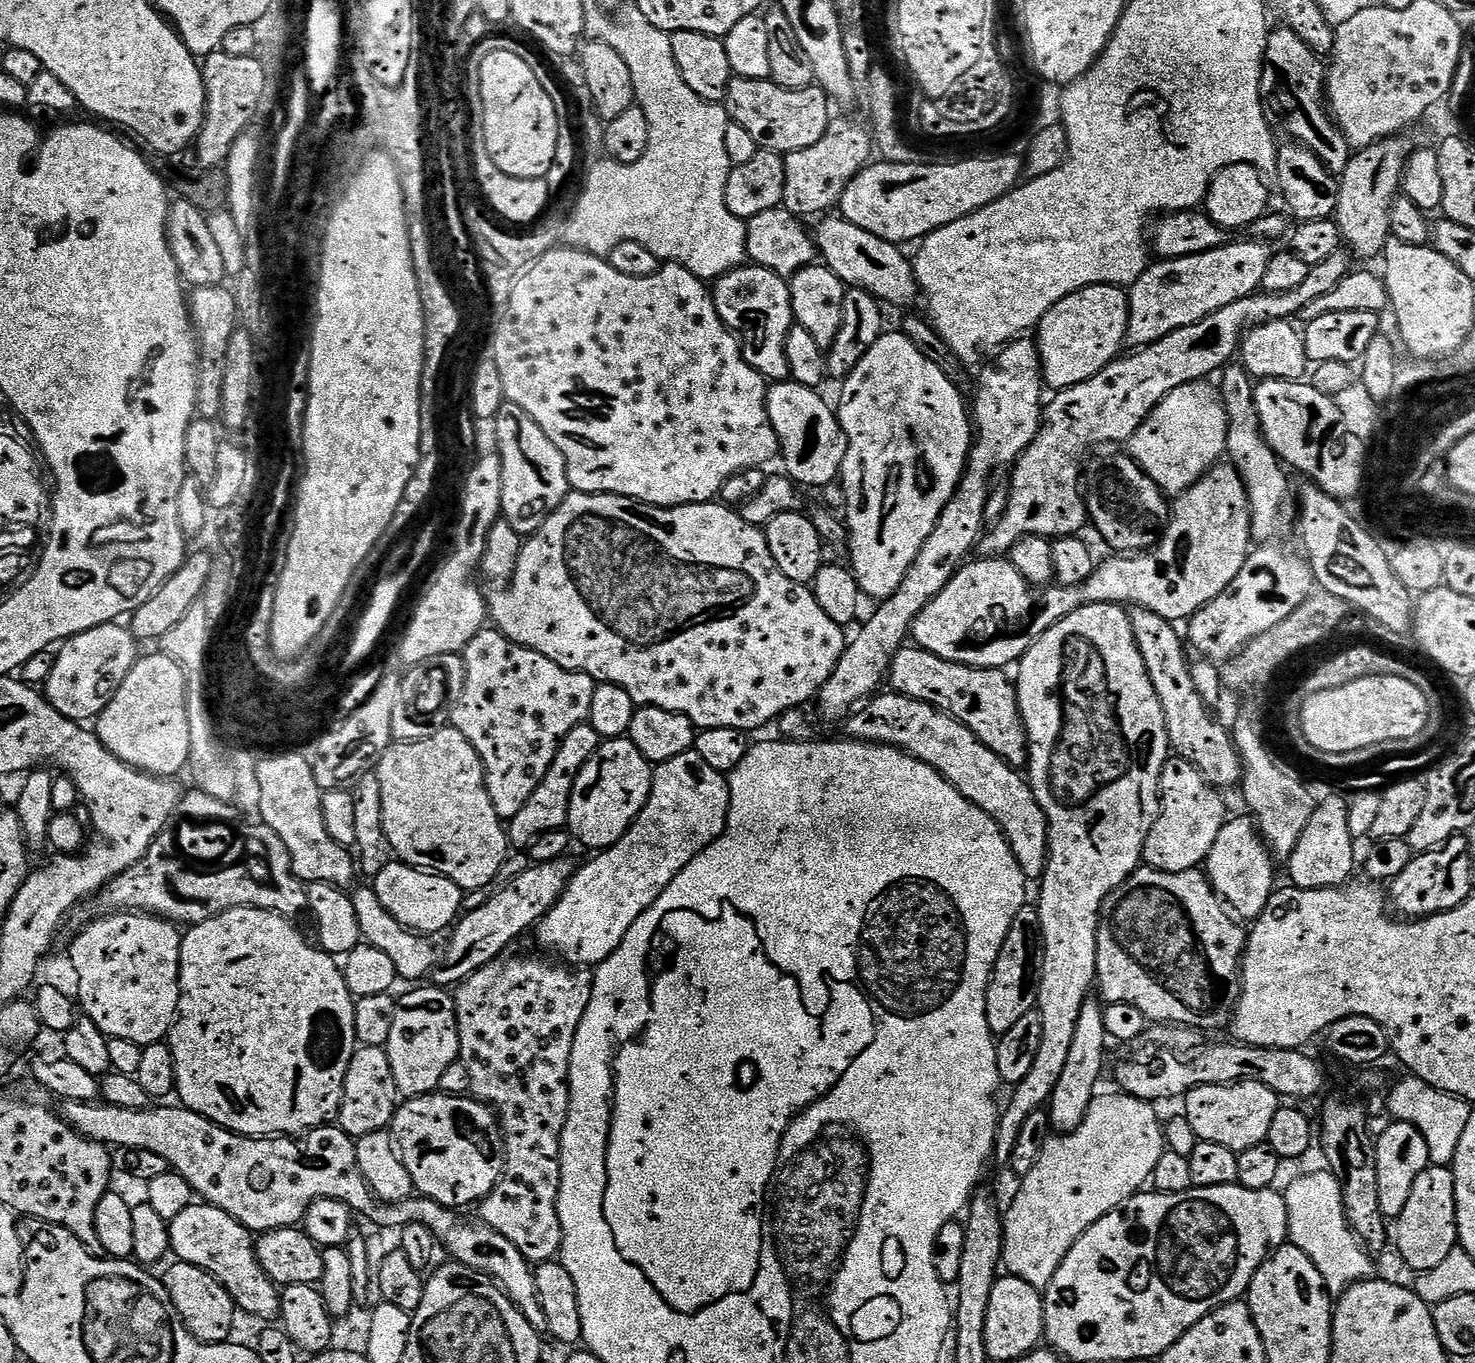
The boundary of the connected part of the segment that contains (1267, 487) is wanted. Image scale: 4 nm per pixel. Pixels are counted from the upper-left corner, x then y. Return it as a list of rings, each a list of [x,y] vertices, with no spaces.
[[[1232,362],[1227,365],[1223,369],[1222,375],[1219,377],[1220,384],[1218,383],[1218,391],[1220,393],[1220,399],[1224,402],[1224,409],[1228,411],[1228,446],[1226,449],[1227,459],[1231,462],[1232,466],[1238,470],[1238,474],[1244,480],[1244,485],[1246,486],[1246,490],[1248,491],[1248,505],[1250,506],[1250,510],[1252,511],[1252,534],[1253,537],[1257,541],[1260,542],[1276,542],[1280,535],[1283,534],[1284,531],[1287,530],[1288,527],[1293,527],[1294,524],[1294,504],[1288,501],[1288,476],[1284,473],[1285,465],[1282,463],[1279,456],[1277,456],[1276,451],[1268,445],[1266,442],[1266,438],[1264,437],[1264,431],[1262,430],[1262,426],[1260,425],[1260,419],[1258,418],[1258,410],[1256,409],[1256,389],[1254,387],[1253,377],[1248,375],[1247,370],[1244,369],[1243,363],[1240,362]]]

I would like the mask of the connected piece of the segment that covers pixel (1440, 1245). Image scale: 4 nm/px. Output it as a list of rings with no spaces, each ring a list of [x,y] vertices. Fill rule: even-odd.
[[[1432,1164],[1414,1182],[1410,1199],[1406,1201],[1402,1214],[1394,1220],[1394,1245],[1406,1266],[1416,1273],[1434,1270],[1446,1259],[1446,1254],[1458,1246],[1458,1218],[1454,1198],[1454,1174],[1451,1167]]]

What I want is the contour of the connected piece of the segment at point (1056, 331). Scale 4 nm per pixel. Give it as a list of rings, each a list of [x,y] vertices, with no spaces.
[[[1115,284],[1086,286],[1074,294],[1059,300],[1039,322],[1034,332],[1034,343],[1040,351],[1040,371],[1045,385],[1052,390],[1073,388],[1086,378],[1094,378],[1098,370],[1106,367],[1111,360],[1121,355],[1128,337],[1128,293],[1123,287]]]

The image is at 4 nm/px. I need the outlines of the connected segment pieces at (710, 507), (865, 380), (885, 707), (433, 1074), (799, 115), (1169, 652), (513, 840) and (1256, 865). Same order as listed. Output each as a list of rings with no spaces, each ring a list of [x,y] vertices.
[[[569,491],[568,496],[558,506],[558,510],[554,510],[546,518],[546,522],[542,522],[542,526],[537,532],[532,533],[521,543],[520,553],[518,554],[518,566],[513,570],[510,579],[497,592],[488,592],[486,599],[488,601],[488,614],[495,631],[500,632],[507,638],[513,640],[515,644],[521,644],[523,648],[534,650],[538,654],[542,654],[546,658],[550,658],[550,662],[558,662],[558,666],[562,666],[571,672],[585,672],[591,680],[595,680],[602,684],[613,684],[614,686],[622,686],[622,690],[626,690],[626,694],[630,694],[630,698],[637,704],[646,708],[661,708],[662,710],[670,710],[682,714],[686,718],[690,718],[697,729],[701,728],[733,728],[734,730],[742,730],[749,734],[755,734],[759,728],[764,728],[768,723],[779,721],[780,717],[786,712],[803,709],[804,703],[808,699],[815,697],[820,691],[820,687],[830,678],[830,674],[834,674],[834,666],[838,666],[838,662],[842,658],[846,647],[846,636],[844,640],[845,629],[838,622],[834,622],[834,618],[826,618],[826,610],[822,610],[822,606],[818,606],[818,598],[812,593],[811,587],[806,584],[795,584],[790,582],[790,578],[786,578],[786,574],[782,574],[782,570],[778,570],[778,562],[774,562],[774,554],[770,554],[770,546],[766,542],[763,531],[755,528],[750,522],[742,519],[739,511],[735,507],[719,502],[709,502],[706,504],[679,504],[676,508],[659,508],[653,504],[643,504],[640,500],[631,500],[629,496],[614,496],[607,492],[578,492]]]
[[[903,331],[890,332],[878,337],[874,342],[874,346],[870,346],[870,350],[866,350],[862,362],[858,362],[858,366],[854,366],[852,373],[844,377],[842,381],[844,389],[840,392],[840,408],[838,404],[840,425],[848,439],[842,485],[846,494],[845,509],[846,514],[848,514],[848,516],[846,515],[846,523],[848,527],[848,548],[851,552],[850,567],[852,573],[856,575],[856,581],[861,593],[867,599],[869,596],[873,602],[888,600],[896,593],[898,586],[902,586],[910,566],[918,558],[918,554],[926,540],[930,538],[930,530],[934,530],[934,526],[938,522],[946,502],[950,502],[950,498],[956,492],[957,486],[960,485],[960,480],[964,476],[964,470],[968,463],[968,454],[972,451],[974,443],[974,424],[970,419],[969,405],[968,408],[964,405],[964,396],[961,390],[952,384],[951,379],[934,362],[930,362],[930,359],[926,358],[922,351],[918,350],[911,338],[904,335]]]
[[[903,694],[880,695],[873,695],[863,707],[847,717],[847,735],[853,740],[864,740],[868,744],[891,744],[893,748],[901,748],[914,758],[926,762],[926,766],[938,770],[938,774],[945,776],[971,804],[990,814],[990,818],[994,818],[1014,858],[1018,858],[1018,866],[1022,866],[1024,877],[1030,882],[1043,880],[1044,867],[1048,865],[1048,819],[1042,806],[1038,806],[1038,798],[1034,798],[1031,783],[1017,769],[998,758],[994,750],[986,747],[965,724],[958,722],[953,716],[947,716],[925,700],[915,700]]]
[[[416,986],[413,992],[408,992],[403,997],[397,999],[396,1009],[394,1010],[394,1026],[390,1029],[390,1038],[386,1045],[386,1051],[390,1058],[390,1070],[394,1070],[394,1082],[396,1083],[396,1091],[401,1097],[415,1098],[418,1096],[427,1096],[435,1093],[439,1089],[442,1082],[442,1074],[446,1074],[446,1066],[450,1066],[460,1055],[460,1035],[458,1034],[458,1022],[456,1021],[456,1002],[451,991],[445,990],[440,986],[427,986],[428,988],[420,988],[424,986]]]
[[[733,78],[722,103],[728,112],[729,121],[745,128],[753,136],[756,145],[766,152],[787,154],[806,150],[806,146],[814,146],[814,142],[821,140],[822,134],[826,134],[828,123],[834,119],[834,112],[828,109],[830,98],[818,86],[786,90],[771,78]]]
[[[1133,607],[1128,612],[1128,617],[1134,630],[1134,638],[1138,642],[1138,650],[1142,654],[1142,662],[1146,662],[1146,674],[1150,674],[1154,694],[1158,694],[1158,702],[1162,702],[1171,751],[1197,768],[1213,788],[1225,790],[1231,784],[1239,785],[1242,780],[1242,765],[1233,733],[1229,729],[1227,732],[1222,725],[1215,724],[1208,713],[1211,712],[1210,705],[1202,702],[1202,694],[1198,694],[1194,686],[1189,653],[1182,639],[1181,629],[1179,632],[1176,629],[1179,627],[1173,621],[1158,618],[1158,614],[1145,608]]]
[[[587,722],[574,726],[574,730],[566,734],[558,746],[558,754],[554,754],[554,762],[550,762],[550,770],[546,770],[546,778],[538,782],[538,790],[534,790],[534,794],[530,794],[526,801],[526,806],[522,806],[522,810],[518,810],[518,814],[507,821],[508,842],[513,849],[531,849],[534,841],[542,834],[559,832],[567,825],[574,782],[578,782],[582,766],[586,766],[586,762],[600,749],[601,743],[598,730],[594,730],[594,726]]]
[[[1243,815],[1233,820],[1232,817],[1225,819],[1222,830],[1218,830],[1218,838],[1214,838],[1214,846],[1206,861],[1206,875],[1217,896],[1241,921],[1255,922],[1277,887],[1277,865],[1260,835],[1260,829],[1256,827],[1255,819],[1251,815]]]

